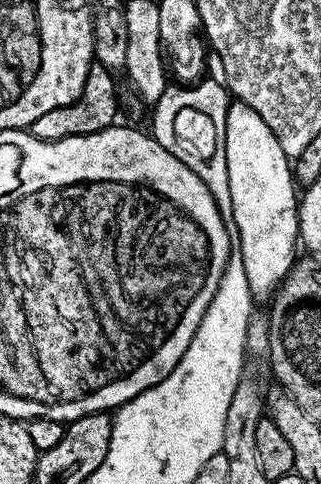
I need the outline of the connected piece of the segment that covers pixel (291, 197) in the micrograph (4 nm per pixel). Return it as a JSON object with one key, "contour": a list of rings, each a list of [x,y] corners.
{"contour":[[[235,101],[228,106],[225,117],[225,165],[231,198],[229,219],[237,236],[237,250],[245,264],[245,278],[249,281],[252,300],[265,301],[291,272],[297,258],[295,243],[297,247],[300,242],[300,196],[297,194],[293,163],[285,149],[277,145],[273,129],[261,121],[261,113]]]}

